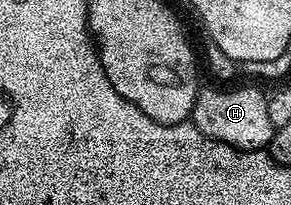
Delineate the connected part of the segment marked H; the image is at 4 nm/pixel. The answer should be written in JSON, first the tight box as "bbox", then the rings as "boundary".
{"bbox":[192,88,275,149],"boundary":[[[199,88],[192,124],[204,135],[237,149],[266,149],[275,131],[272,119],[268,119],[266,99],[267,94],[258,89]]]}

